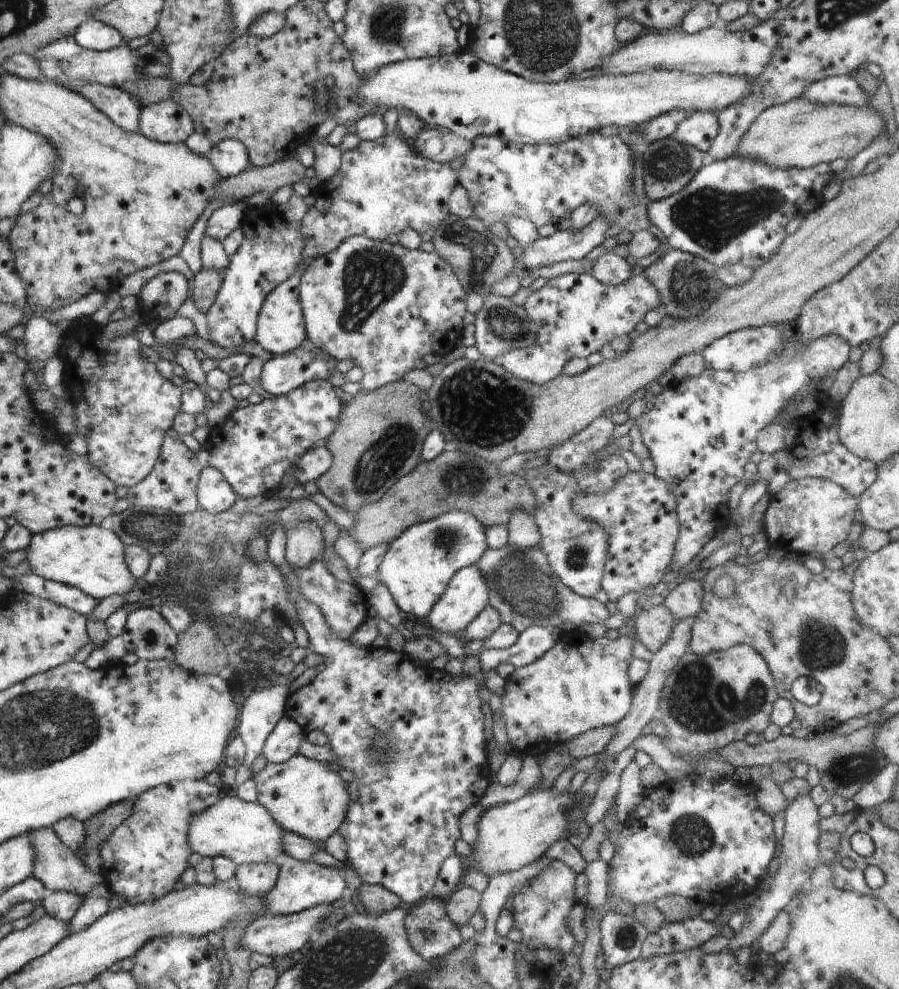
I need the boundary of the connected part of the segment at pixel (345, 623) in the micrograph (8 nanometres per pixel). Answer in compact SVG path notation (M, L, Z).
M320 554L320 556L318 556L310 566L306 566L306 568L292 569L296 580L300 582L298 592L300 592L308 602L312 602L318 606L322 614L324 614L324 618L326 618L330 630L332 630L338 638L349 641L350 636L356 632L358 626L368 617L368 609L370 607L369 598L360 586L336 580L336 578L330 574L330 570L328 570L326 562L322 559L322 555L323 554Z

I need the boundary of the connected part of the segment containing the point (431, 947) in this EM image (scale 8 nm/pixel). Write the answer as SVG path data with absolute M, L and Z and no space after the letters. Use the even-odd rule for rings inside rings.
M427 897L423 904L406 912L406 936L422 958L440 960L462 944L459 928L446 914L446 901Z

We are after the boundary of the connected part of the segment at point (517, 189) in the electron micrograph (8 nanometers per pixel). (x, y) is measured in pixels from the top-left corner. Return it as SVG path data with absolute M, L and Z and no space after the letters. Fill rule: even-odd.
M599 131L554 145L520 144L481 134L472 141L472 148L464 154L464 163L457 173L459 183L468 193L474 216L488 227L496 222L506 224L512 216L530 220L537 228L545 223L556 225L559 218L569 218L576 207L592 204L598 208L599 214L610 220L610 224L620 226L621 230L655 231L647 211L650 202L647 198L637 196L633 190L632 156L628 145L618 135L605 136Z

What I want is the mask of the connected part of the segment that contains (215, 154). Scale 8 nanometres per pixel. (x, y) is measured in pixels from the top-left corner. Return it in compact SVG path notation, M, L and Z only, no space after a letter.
M226 139L218 142L210 149L208 158L216 172L224 179L239 175L252 166L246 146L238 140Z

